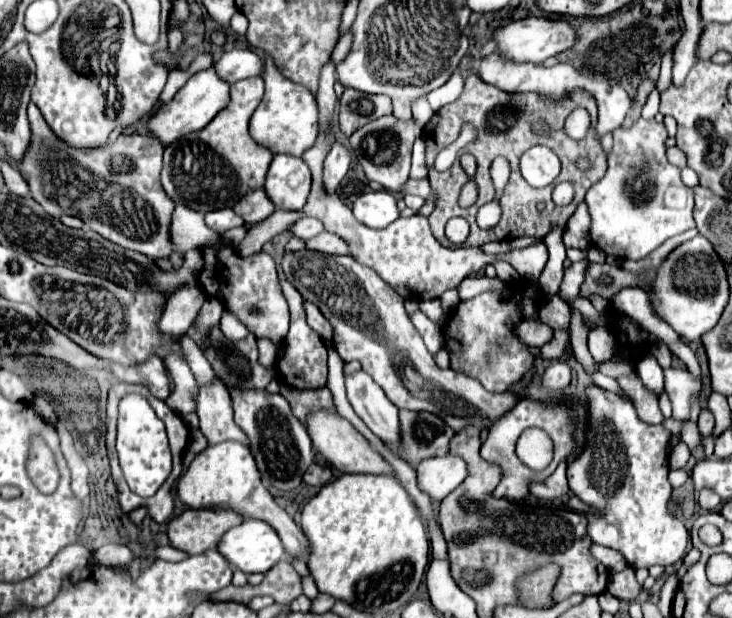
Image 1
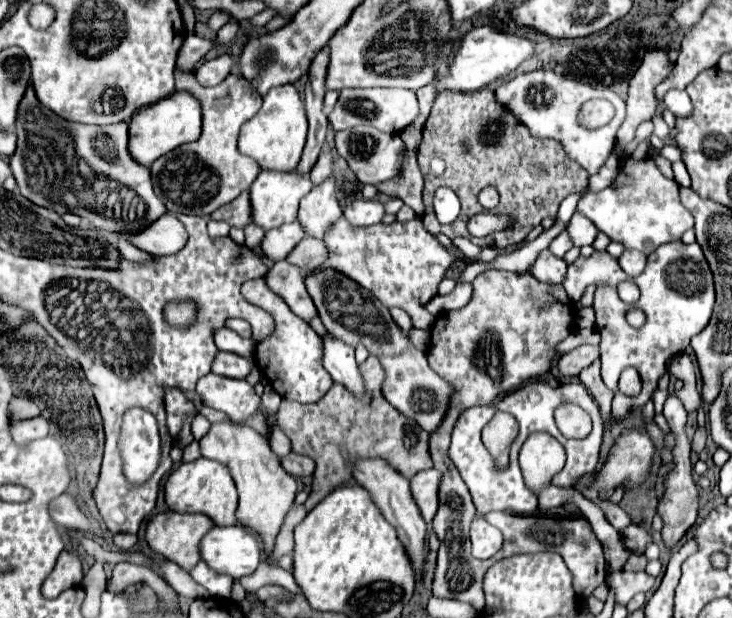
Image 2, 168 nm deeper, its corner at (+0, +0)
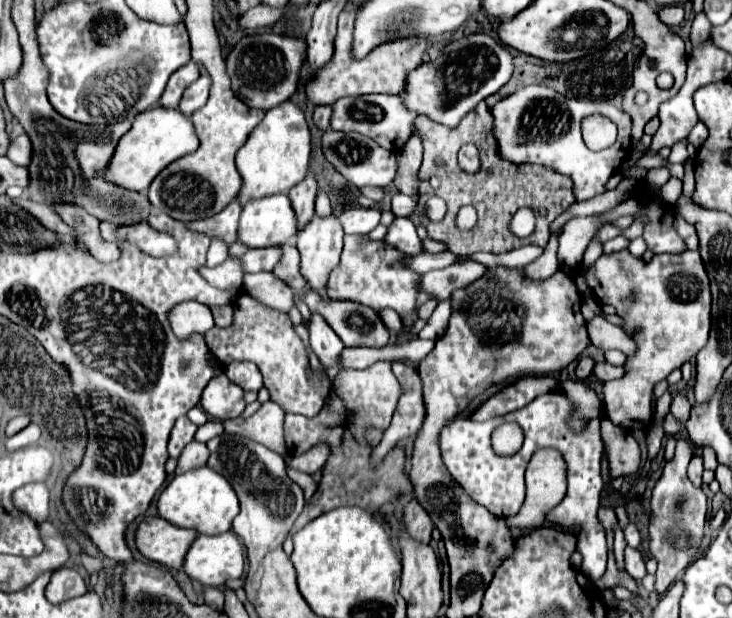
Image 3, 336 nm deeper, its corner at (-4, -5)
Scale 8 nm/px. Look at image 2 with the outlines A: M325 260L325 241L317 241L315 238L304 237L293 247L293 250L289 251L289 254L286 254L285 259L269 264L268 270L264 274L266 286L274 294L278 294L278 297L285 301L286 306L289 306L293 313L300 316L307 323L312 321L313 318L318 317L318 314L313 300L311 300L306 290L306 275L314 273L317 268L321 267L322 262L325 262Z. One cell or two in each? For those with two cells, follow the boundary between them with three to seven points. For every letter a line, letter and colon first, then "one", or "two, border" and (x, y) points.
A: two, border (283, 259), (289, 264), (297, 266), (306, 274)

